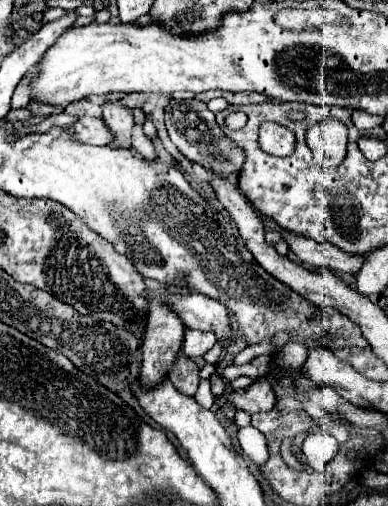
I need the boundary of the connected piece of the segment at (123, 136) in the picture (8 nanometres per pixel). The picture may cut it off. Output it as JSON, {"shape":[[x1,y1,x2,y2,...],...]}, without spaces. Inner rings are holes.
{"shape":[[104,100,102,110,104,110,104,122,108,122,110,130,116,134,116,146,130,148,132,120,134,120,130,108,122,106,120,100]]}

